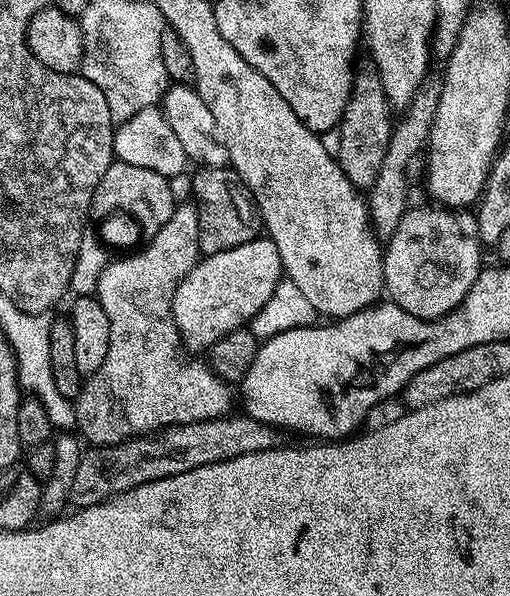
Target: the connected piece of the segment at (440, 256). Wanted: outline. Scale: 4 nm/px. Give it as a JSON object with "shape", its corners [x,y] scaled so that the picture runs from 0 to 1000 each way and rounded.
{"shape":[[[845,346],[847,349],[816,349],[802,347],[792,357],[790,366],[780,372],[780,386],[773,386],[773,393],[757,406],[751,418],[753,426],[753,480],[767,508],[778,510],[788,520],[796,520],[804,527],[812,527],[829,537],[855,537],[861,530],[871,530],[878,523],[886,523],[914,500],[914,493],[922,487],[922,480],[929,480],[929,473],[939,466],[945,455],[945,441],[941,443],[941,416],[945,418],[945,404],[933,388],[933,364],[918,352],[888,352],[869,346]]]}

